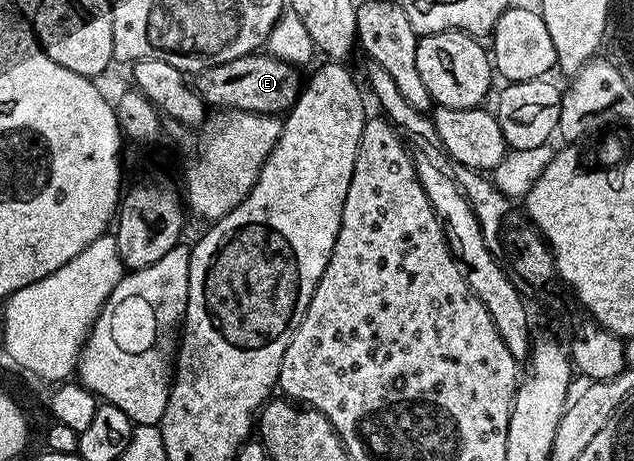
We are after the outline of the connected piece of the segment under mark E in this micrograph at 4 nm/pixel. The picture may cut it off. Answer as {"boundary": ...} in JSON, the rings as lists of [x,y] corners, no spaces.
{"boundary":[[[252,53],[237,57],[237,61],[225,61],[225,65],[213,65],[194,76],[193,86],[203,102],[215,107],[227,107],[236,111],[252,111],[261,117],[279,117],[291,110],[301,90],[301,78],[290,67],[288,60],[274,54]]]}

